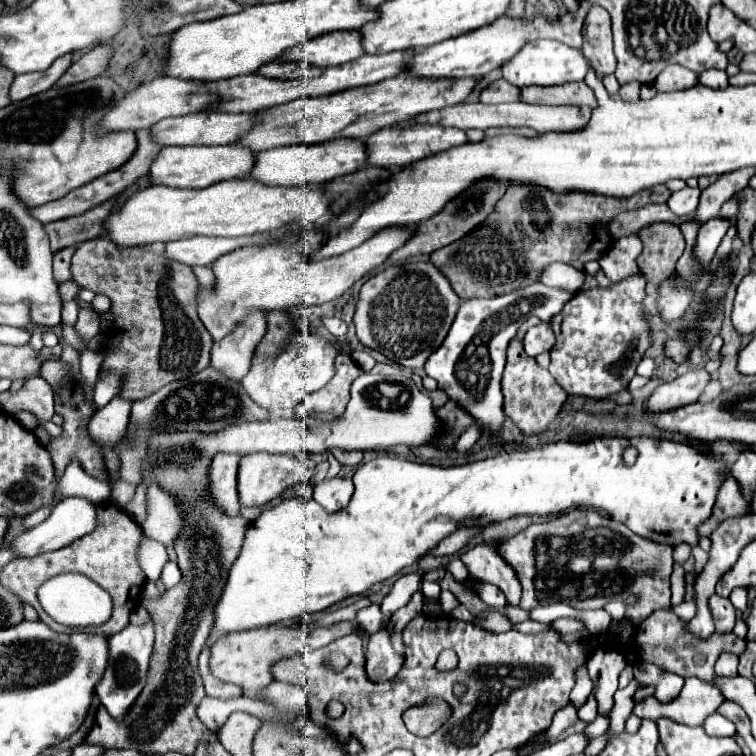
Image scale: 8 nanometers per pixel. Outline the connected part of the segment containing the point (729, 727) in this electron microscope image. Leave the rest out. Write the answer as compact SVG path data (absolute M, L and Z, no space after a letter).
M709 714L703 726L709 736L733 736L735 734L735 726L721 714Z

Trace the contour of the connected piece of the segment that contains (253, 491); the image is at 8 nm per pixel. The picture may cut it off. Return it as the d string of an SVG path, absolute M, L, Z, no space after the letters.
M247 454L239 462L239 476L237 476L237 490L241 506L263 506L277 498L285 488L301 484L301 464L295 456L287 454Z

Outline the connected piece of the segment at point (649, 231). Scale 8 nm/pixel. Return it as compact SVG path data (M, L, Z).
M653 224L639 230L643 252L637 258L639 272L651 282L659 284L673 274L679 256L685 250L685 240L675 224Z

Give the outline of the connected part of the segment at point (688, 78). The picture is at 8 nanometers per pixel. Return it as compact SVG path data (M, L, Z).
M671 64L667 66L653 82L657 92L671 92L671 90L683 90L697 84L697 74L687 70L685 66Z

